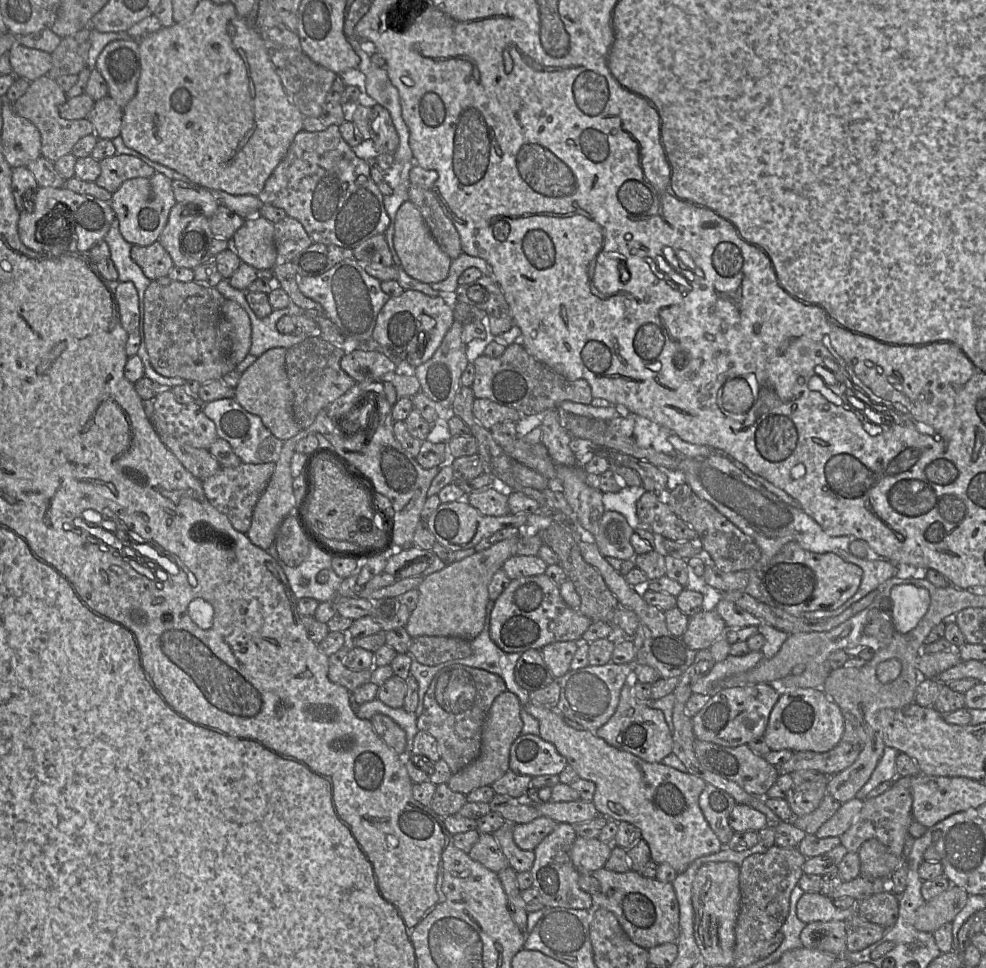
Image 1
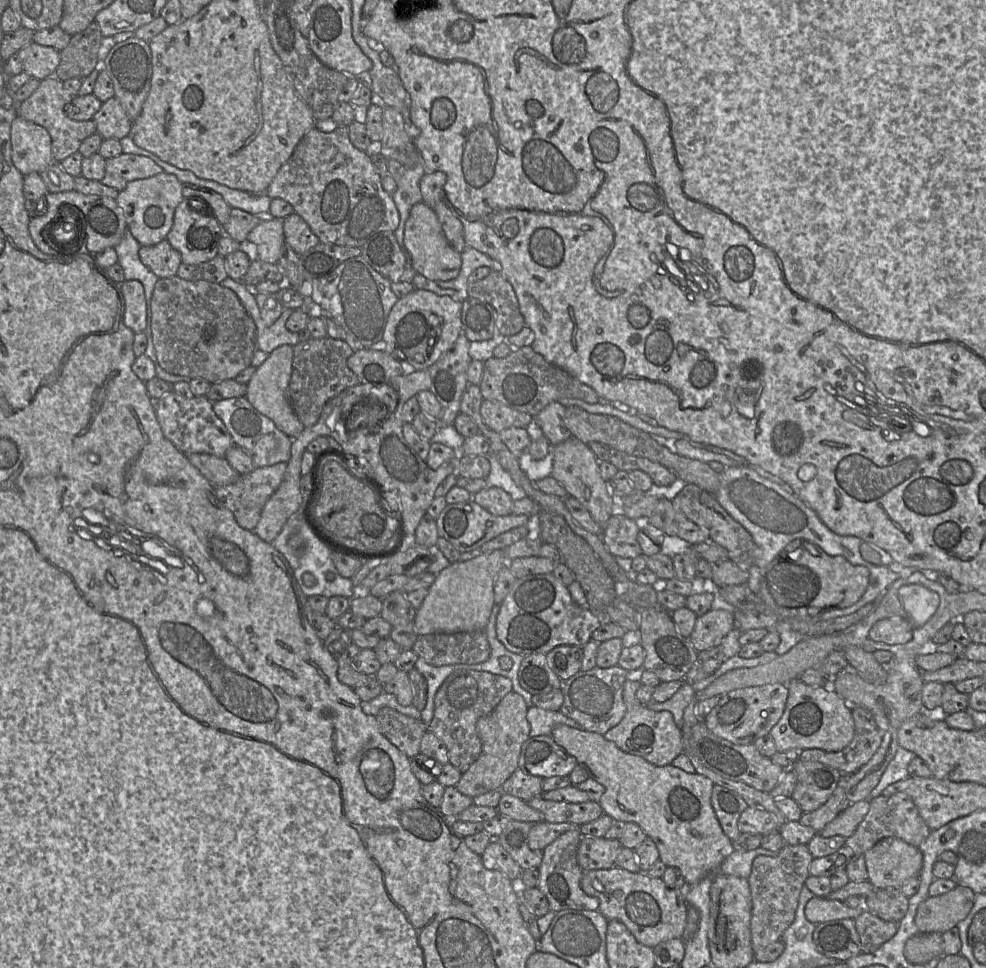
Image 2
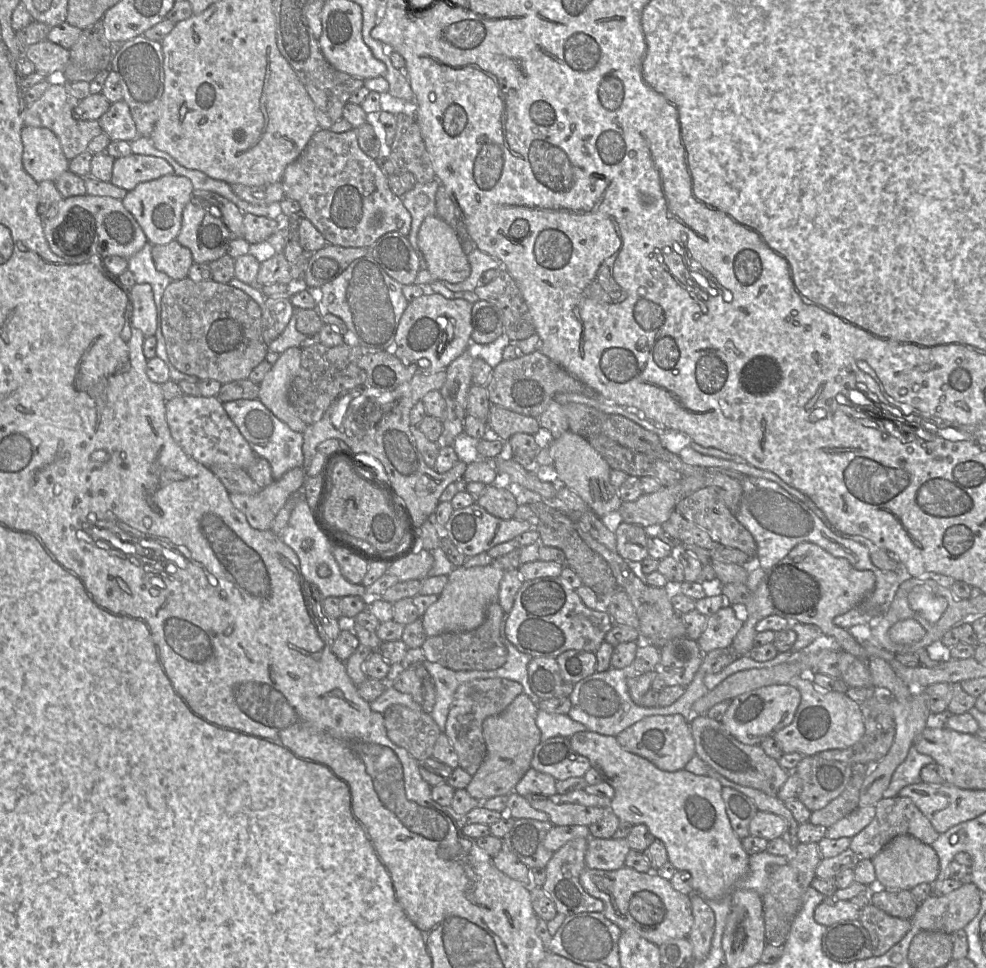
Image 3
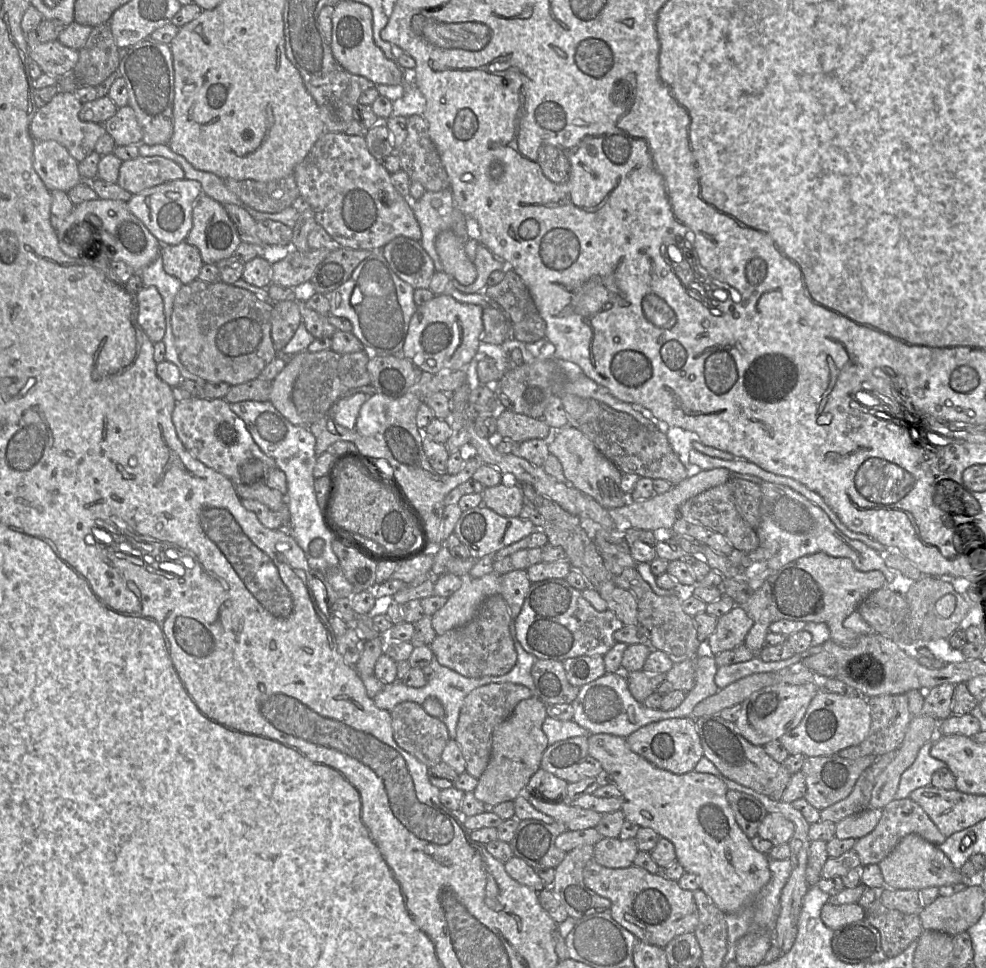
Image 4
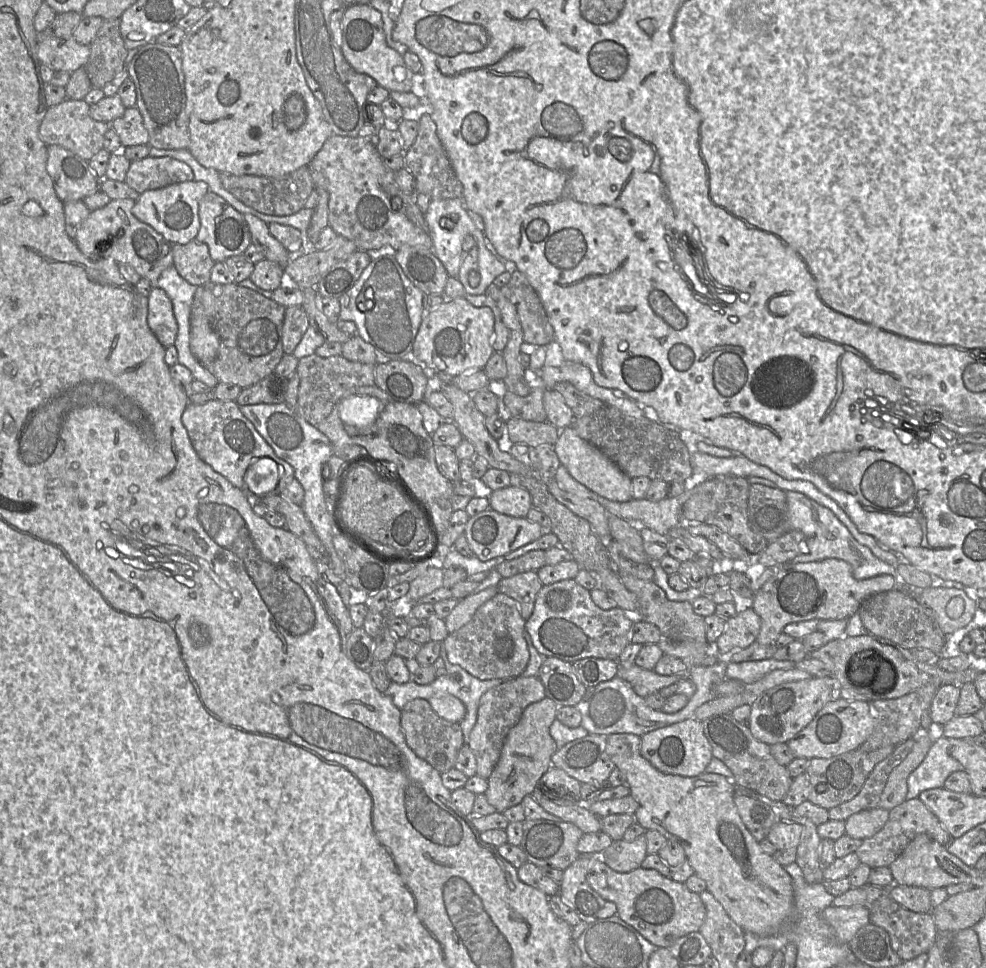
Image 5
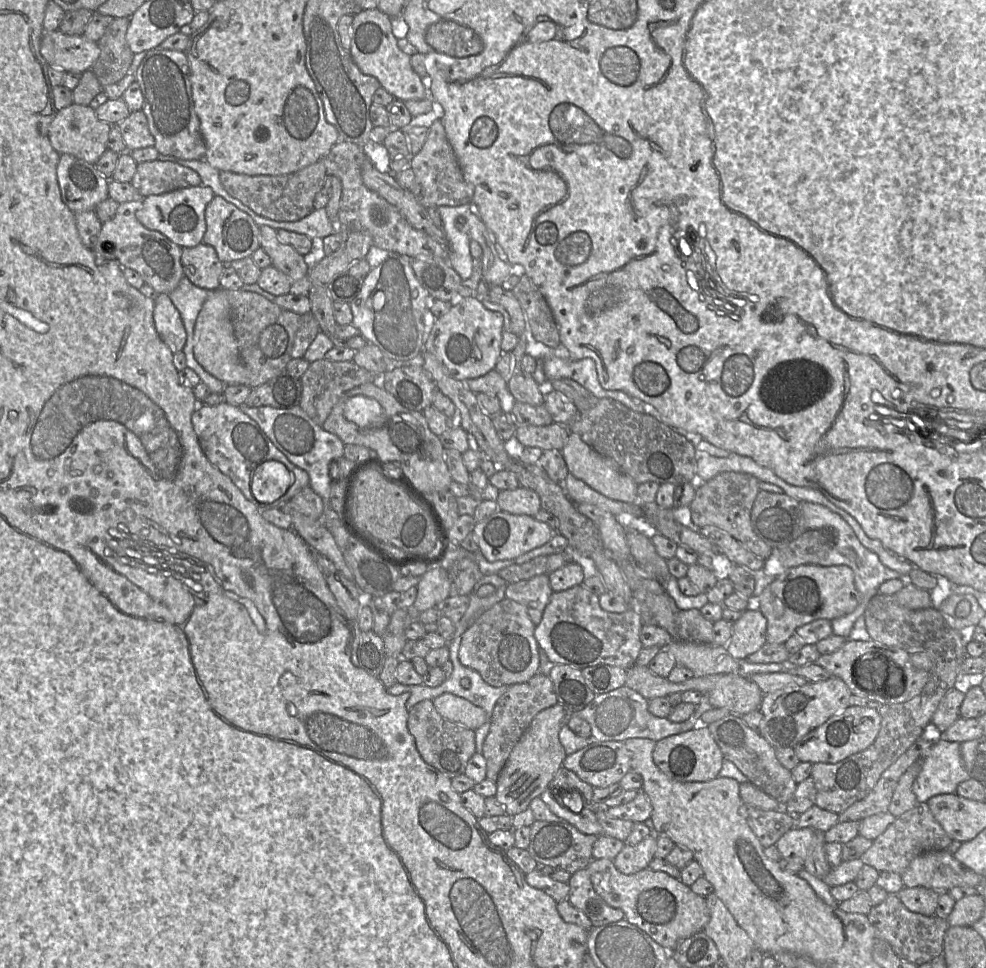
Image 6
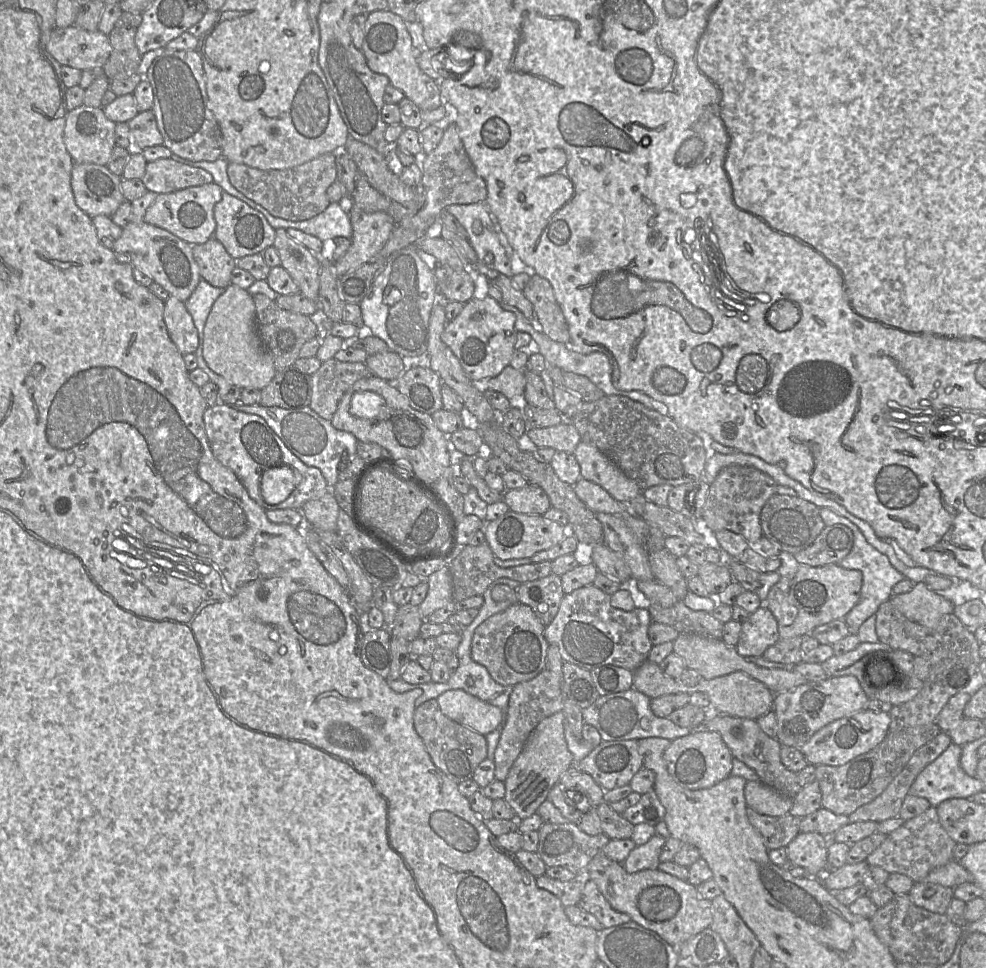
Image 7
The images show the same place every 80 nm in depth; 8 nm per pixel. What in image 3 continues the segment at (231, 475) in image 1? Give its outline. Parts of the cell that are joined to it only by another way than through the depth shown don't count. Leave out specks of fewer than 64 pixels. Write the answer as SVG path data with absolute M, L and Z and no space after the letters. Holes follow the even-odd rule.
M303 468L287 471L280 479L252 495L231 493L230 500L241 511L254 529L269 530L289 498L301 494L306 475Z

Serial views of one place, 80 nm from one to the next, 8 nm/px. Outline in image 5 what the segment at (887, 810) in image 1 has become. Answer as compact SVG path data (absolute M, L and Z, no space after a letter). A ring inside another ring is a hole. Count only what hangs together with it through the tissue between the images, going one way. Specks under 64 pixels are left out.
M918 798L907 799L889 810L889 819L884 827L872 837L864 839L855 853L861 863L871 868L889 867L918 834L925 834L944 846L947 846L952 839L938 818L921 800Z

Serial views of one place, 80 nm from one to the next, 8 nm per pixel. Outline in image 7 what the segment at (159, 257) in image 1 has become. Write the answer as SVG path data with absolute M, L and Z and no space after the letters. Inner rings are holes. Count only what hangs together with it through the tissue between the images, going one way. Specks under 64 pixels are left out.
M211 238L202 244L192 245L192 252L203 280L223 289L231 284L231 273L237 260L217 239Z

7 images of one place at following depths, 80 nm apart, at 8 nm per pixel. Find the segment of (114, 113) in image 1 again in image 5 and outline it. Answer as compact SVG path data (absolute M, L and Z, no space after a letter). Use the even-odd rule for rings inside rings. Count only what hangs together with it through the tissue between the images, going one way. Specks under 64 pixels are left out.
M126 108L124 114L110 123L119 136L122 146L148 144L149 134L143 124L140 111L136 108Z

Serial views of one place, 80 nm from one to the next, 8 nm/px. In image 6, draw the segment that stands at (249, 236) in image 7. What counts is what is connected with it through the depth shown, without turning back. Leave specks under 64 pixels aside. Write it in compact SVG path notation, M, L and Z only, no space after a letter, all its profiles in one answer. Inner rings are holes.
M215 195L207 204L205 221L206 231L202 241L216 250L218 258L225 265L229 265L234 260L249 257L256 249L260 248L260 225L247 213L219 195Z

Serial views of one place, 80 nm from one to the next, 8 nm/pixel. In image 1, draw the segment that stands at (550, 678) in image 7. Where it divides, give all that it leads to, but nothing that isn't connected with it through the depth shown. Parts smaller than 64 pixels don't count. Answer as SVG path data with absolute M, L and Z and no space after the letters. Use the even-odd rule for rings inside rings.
M462 664L446 666L434 676L423 698L423 711L417 717L417 728L436 739L438 752L453 774L478 758L482 726L494 700L506 690L500 676Z

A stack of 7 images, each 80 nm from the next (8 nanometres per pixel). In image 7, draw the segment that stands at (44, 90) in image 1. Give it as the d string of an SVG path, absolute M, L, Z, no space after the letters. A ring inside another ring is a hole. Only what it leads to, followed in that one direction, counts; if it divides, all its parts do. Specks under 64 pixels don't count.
M79 106L66 114L63 139L75 163L95 163L107 166L115 147L116 123L109 120L102 107Z

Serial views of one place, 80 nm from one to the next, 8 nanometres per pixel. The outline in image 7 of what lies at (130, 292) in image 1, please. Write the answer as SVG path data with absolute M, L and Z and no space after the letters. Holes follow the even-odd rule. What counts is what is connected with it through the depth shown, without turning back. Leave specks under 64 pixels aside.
M176 297L164 303L163 319L167 332L182 355L195 353L200 346L198 330L185 304Z

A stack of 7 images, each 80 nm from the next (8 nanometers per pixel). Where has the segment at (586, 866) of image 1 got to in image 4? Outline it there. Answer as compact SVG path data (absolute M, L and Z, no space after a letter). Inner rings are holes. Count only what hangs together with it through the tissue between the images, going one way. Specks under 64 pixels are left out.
M603 838L593 846L593 861L606 868L627 868L638 852L635 838Z

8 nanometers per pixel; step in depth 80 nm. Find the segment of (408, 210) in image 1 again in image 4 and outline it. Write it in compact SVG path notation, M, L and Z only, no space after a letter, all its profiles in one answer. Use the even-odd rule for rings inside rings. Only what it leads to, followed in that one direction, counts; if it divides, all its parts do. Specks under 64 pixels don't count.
M452 230L440 232L435 239L435 247L443 272L463 285L475 281L476 267L465 254L464 243Z

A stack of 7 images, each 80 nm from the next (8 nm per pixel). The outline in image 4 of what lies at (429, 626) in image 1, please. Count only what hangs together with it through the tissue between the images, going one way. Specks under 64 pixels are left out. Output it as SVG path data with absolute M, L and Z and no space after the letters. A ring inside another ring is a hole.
M495 572L480 578L473 578L470 574L460 577L461 587L431 616L437 635L467 624L477 615L477 610L487 598L500 593L501 576Z

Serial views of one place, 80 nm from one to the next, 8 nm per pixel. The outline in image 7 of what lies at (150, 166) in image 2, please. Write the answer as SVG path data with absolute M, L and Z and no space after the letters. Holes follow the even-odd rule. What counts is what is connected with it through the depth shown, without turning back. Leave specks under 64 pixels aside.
M158 159L147 163L141 178L147 191L165 194L213 182L204 169L185 165L172 159Z

